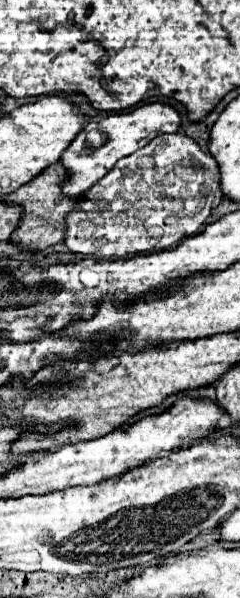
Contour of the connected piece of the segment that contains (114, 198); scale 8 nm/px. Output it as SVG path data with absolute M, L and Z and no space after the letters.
M183 133L157 135L145 147L119 159L103 179L99 179L77 199L75 209L65 217L67 233L63 241L73 253L97 255L105 259L171 249L181 239L195 235L203 227L213 209L213 203L217 201L217 193L221 187L219 177L221 175L217 161L201 151L201 147L191 137L185 137Z

